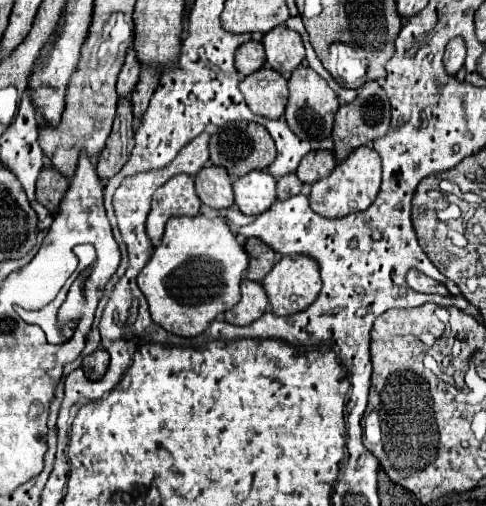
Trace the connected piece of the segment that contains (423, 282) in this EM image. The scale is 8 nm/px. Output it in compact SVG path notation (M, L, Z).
M408 271L406 283L408 283L408 287L412 287L412 289L418 291L418 293L438 293L438 295L448 295L448 291L446 291L446 287L444 287L442 283L436 283L434 279L430 279L428 275L418 273L418 271Z

